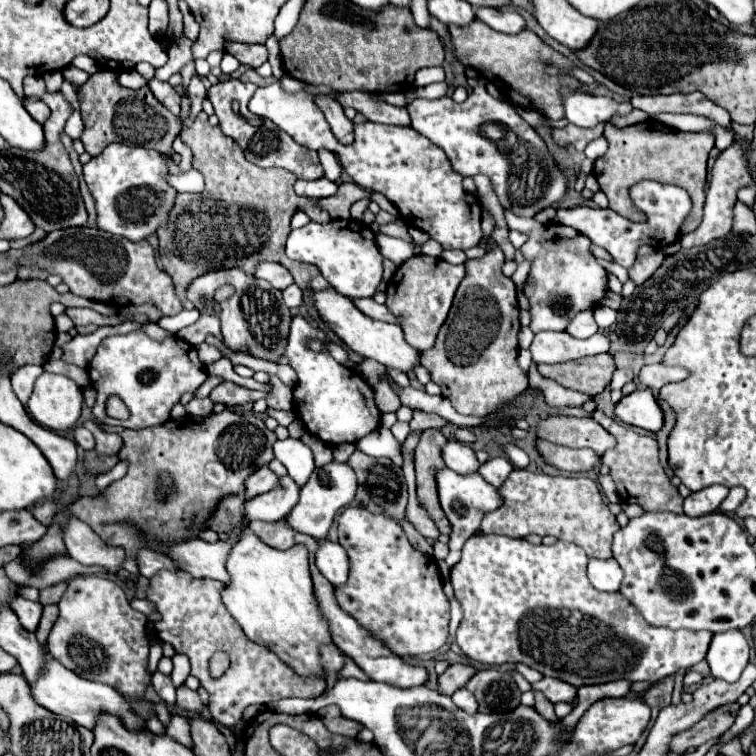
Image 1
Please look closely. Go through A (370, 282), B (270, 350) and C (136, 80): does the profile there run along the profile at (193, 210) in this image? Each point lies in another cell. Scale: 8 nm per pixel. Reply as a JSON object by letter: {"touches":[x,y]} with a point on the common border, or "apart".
{"A":{"touches":[296,259]},"B":{"touches":[209,272]},"C":"apart"}

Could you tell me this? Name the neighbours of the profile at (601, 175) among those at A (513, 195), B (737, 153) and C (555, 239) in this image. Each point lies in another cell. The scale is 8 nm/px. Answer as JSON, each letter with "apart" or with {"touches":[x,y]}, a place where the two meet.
{"A":"apart","B":{"touches":[702,213]},"C":"apart"}

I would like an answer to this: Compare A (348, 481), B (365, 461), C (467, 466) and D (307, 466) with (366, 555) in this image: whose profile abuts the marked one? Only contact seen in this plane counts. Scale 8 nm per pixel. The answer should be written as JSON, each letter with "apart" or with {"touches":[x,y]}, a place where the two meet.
{"A":{"touches":[341,510]},"B":{"touches":[405,533]},"C":"apart","D":"apart"}

